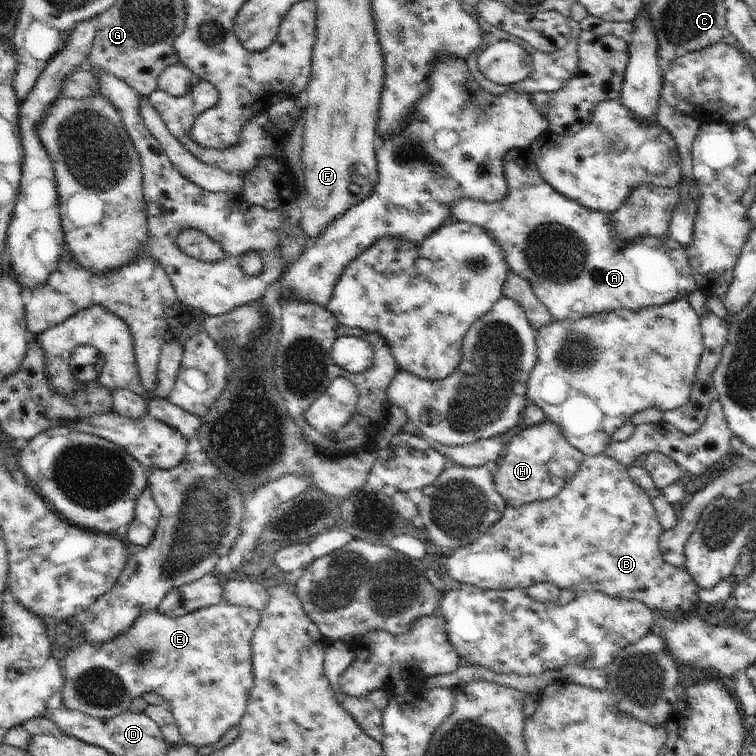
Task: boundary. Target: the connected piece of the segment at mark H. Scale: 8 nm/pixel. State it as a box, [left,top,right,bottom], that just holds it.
[495,419,584,507]

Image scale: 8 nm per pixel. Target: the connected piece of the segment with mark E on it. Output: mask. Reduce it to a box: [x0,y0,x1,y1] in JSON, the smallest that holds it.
[61,600,260,746]

